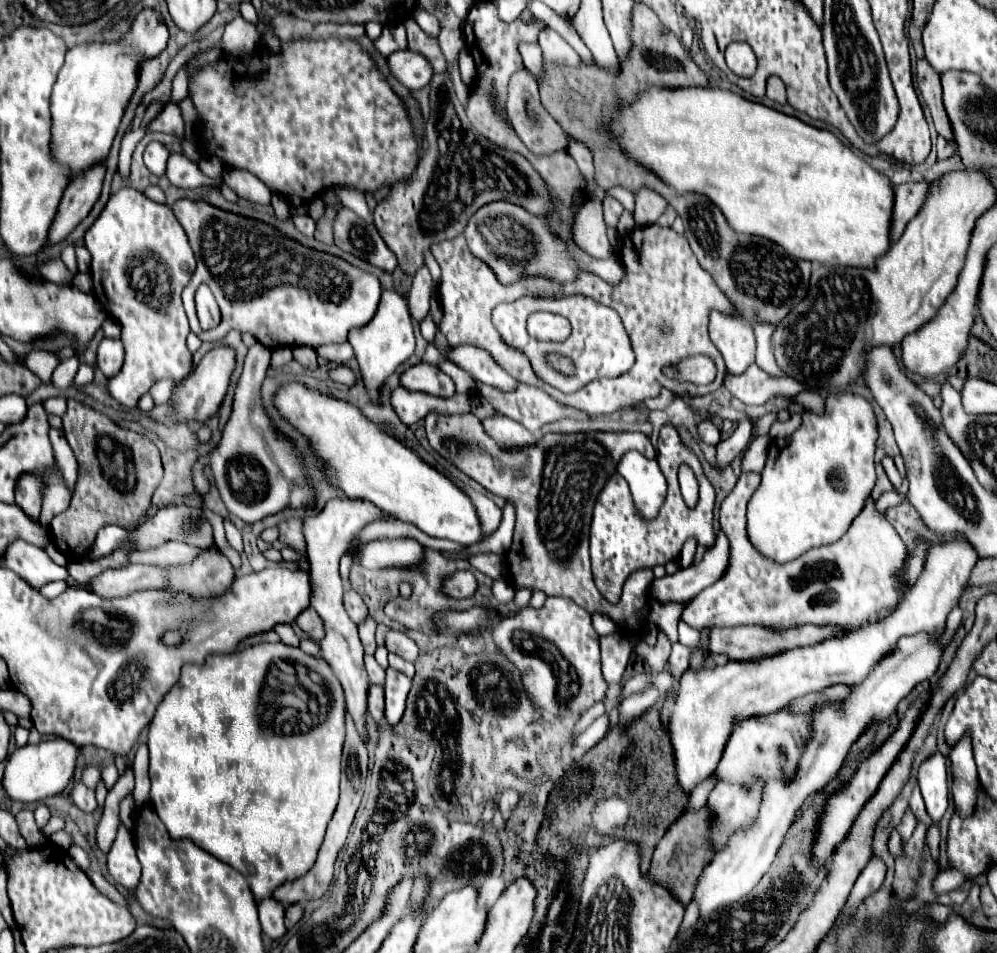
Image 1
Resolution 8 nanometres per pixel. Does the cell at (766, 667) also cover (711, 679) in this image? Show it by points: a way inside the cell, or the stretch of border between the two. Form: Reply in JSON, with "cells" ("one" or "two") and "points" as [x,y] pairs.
{"cells":"one","points":[[738,670]]}

